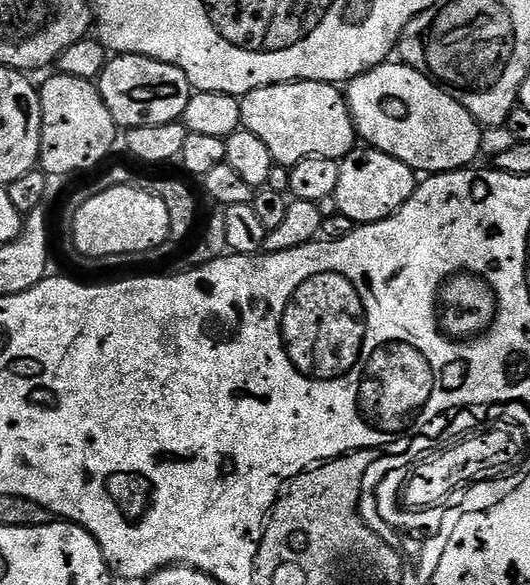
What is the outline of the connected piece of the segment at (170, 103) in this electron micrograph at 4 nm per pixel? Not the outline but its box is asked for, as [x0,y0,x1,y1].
[97,53,193,131]

